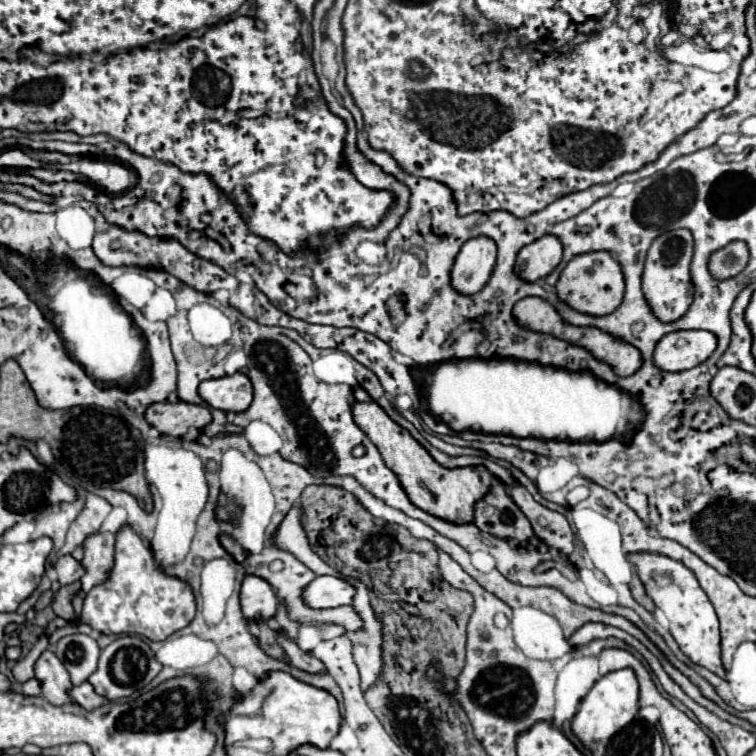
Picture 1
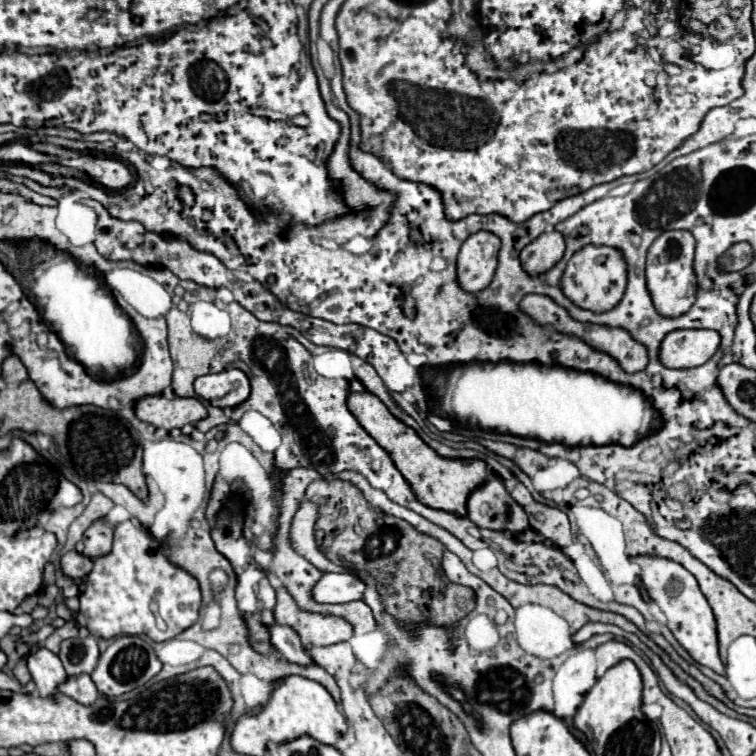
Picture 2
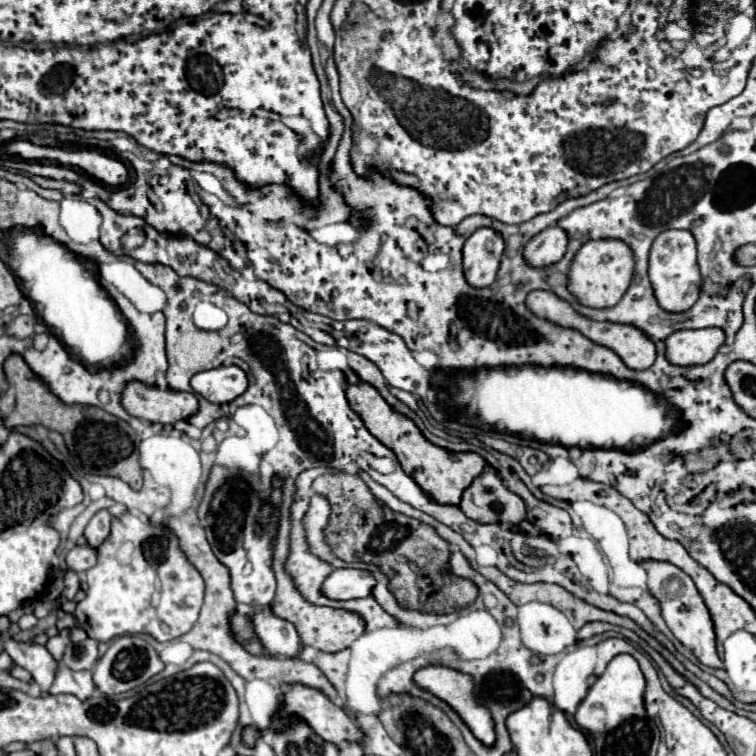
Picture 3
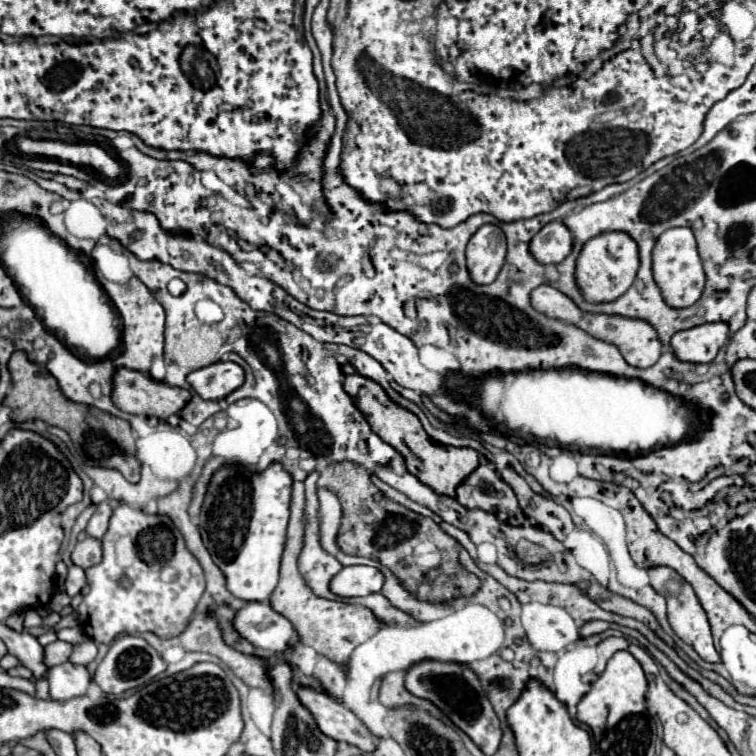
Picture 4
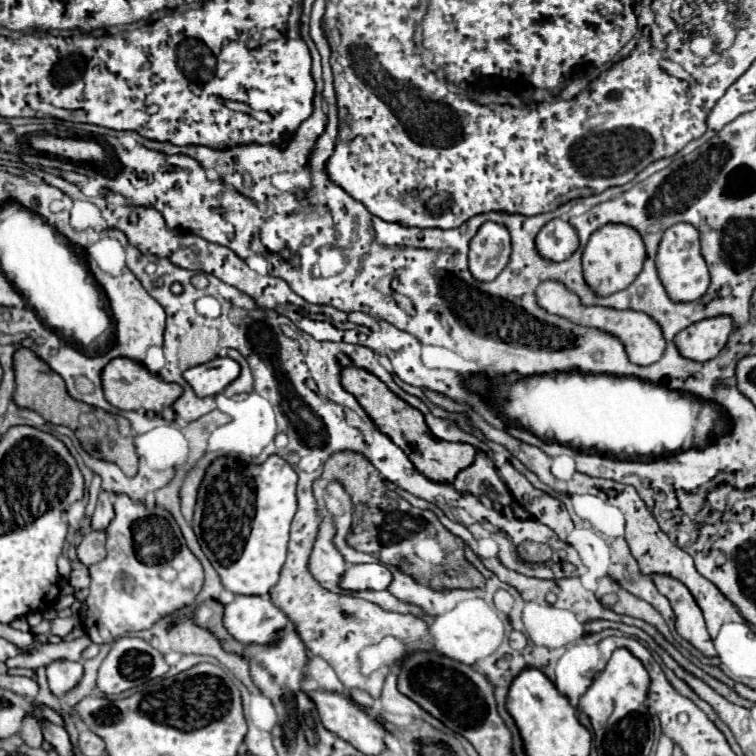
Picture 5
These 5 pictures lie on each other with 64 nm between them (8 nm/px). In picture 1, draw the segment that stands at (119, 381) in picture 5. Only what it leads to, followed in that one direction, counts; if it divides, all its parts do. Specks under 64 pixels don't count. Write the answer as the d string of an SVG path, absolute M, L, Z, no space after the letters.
M160 402L160 404L150 404L144 412L144 418L148 420L150 426L158 428L160 434L170 434L172 438L180 438L186 434L190 426L196 426L202 430L206 424L212 422L210 410L200 404L190 404L190 402Z

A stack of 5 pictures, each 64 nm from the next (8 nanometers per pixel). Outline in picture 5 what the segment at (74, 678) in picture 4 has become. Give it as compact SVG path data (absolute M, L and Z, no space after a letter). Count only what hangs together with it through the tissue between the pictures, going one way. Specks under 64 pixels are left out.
M56 660L46 666L46 676L48 676L48 686L52 694L58 698L64 698L64 694L78 684L82 678L84 668L80 662L70 662L70 660Z

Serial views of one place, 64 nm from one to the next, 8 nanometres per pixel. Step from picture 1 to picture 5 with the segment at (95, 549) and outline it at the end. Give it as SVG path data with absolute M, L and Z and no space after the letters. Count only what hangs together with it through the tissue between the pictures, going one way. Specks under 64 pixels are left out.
M100 490L98 494L98 504L92 516L92 530L102 530L110 524L114 516L114 508L112 508L112 494L106 490Z

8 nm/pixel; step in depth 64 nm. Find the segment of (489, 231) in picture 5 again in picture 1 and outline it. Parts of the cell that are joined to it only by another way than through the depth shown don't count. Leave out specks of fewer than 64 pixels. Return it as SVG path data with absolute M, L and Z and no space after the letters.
M478 236L468 240L454 262L452 286L460 294L480 292L496 264L496 242L488 236Z

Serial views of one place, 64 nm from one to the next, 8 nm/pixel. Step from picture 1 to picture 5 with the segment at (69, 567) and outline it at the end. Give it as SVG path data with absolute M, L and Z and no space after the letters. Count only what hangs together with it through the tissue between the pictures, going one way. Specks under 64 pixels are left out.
M106 530L88 532L76 548L78 560L86 566L100 562L106 556Z

